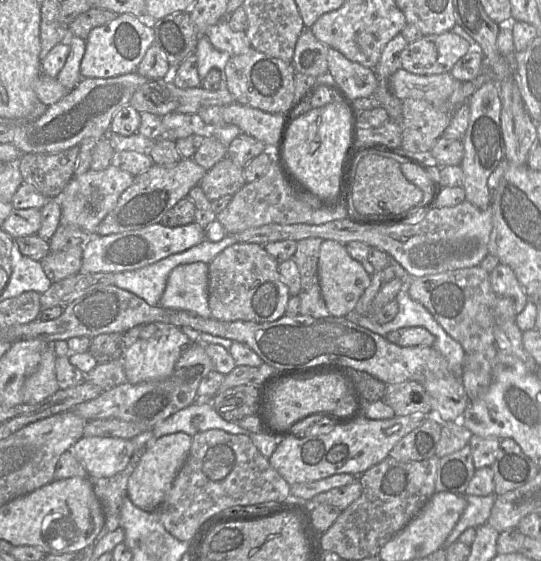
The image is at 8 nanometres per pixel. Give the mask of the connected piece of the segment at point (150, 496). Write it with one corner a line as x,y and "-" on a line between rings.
184,432
154,437
128,480
127,496
135,506
144,511
153,512
163,502
177,473
187,459
191,445
192,437

